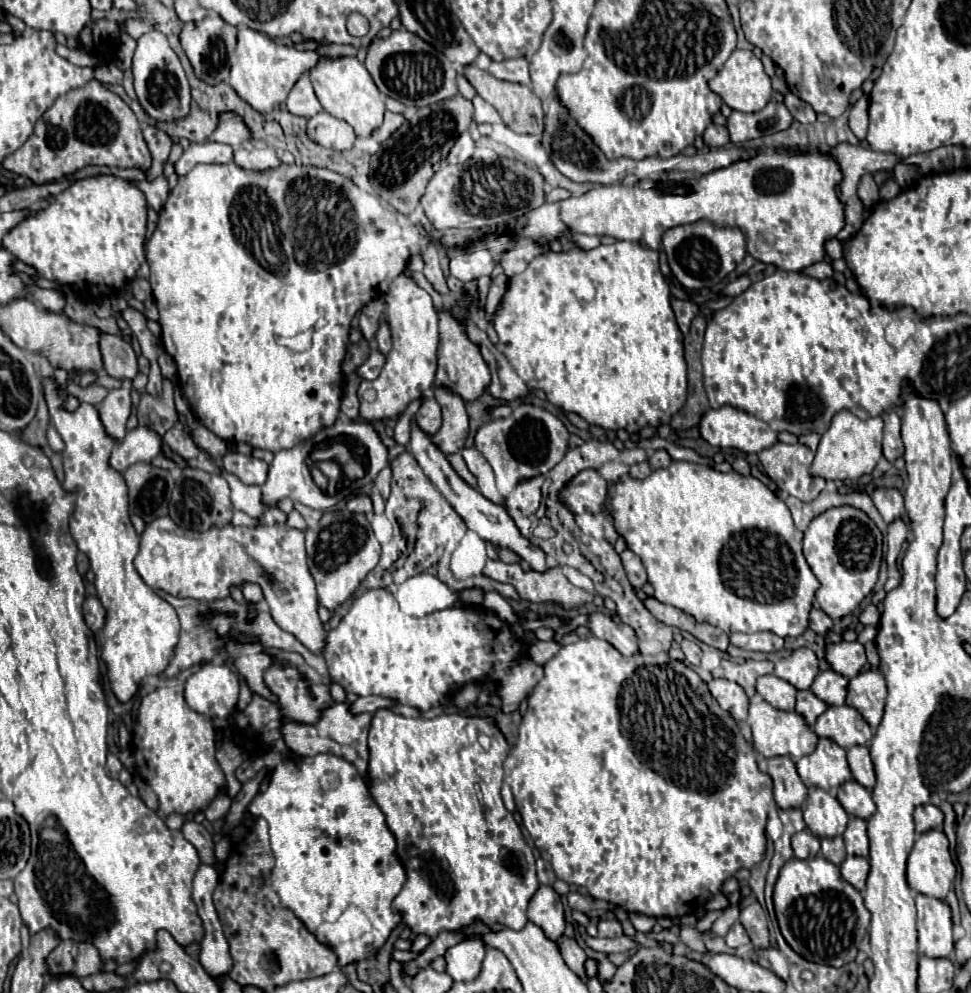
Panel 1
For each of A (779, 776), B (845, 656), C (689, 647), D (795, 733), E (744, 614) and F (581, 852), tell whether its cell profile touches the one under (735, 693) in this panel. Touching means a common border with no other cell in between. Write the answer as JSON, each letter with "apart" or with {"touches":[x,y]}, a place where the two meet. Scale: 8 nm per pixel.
{"A":"apart","B":"apart","C":"apart","D":{"touches":[747,710]},"E":"apart","F":{"touches":[720,705]}}

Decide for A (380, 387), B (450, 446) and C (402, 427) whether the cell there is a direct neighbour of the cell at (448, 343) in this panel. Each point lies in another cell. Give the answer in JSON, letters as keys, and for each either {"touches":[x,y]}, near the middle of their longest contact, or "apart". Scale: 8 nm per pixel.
{"A":{"touches":[437,348]},"B":{"touches":[451,391]},"C":"apart"}

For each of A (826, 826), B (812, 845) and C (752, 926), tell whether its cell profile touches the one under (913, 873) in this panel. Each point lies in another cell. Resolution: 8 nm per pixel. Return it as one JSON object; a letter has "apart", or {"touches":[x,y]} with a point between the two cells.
{"A":"apart","B":"apart","C":"apart"}

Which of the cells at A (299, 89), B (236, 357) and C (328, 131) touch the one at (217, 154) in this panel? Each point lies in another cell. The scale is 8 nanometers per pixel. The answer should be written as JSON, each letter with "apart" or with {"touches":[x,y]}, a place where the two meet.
{"A":"apart","B":{"touches":[205,163]},"C":"apart"}

